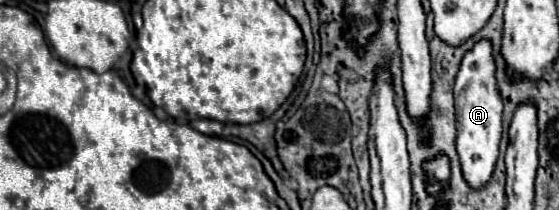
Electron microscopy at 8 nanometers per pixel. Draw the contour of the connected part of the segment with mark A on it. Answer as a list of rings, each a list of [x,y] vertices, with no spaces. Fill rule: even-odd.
[[[479,41],[463,57],[461,69],[455,79],[455,111],[457,111],[457,155],[463,171],[463,179],[471,189],[481,189],[489,183],[501,141],[501,113],[503,101],[495,85],[495,61],[491,55],[491,43]]]

